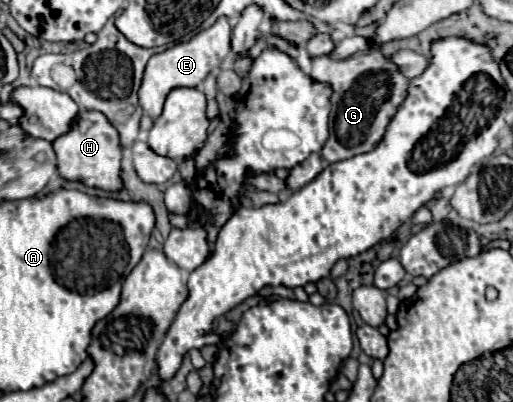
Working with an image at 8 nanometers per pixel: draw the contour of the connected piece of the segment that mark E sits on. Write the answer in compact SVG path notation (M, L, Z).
M220 16L214 22L214 26L198 32L188 42L180 42L180 44L164 50L160 54L154 54L150 58L150 62L146 64L144 80L142 80L142 86L140 86L140 92L138 92L140 106L144 110L148 110L148 114L152 118L158 118L160 112L162 112L166 96L174 88L184 88L184 86L186 88L196 88L196 86L200 86L204 82L204 78L210 72L214 72L220 66L220 62L224 60L224 56L230 50L230 40L232 40L232 26L228 24L226 16Z

